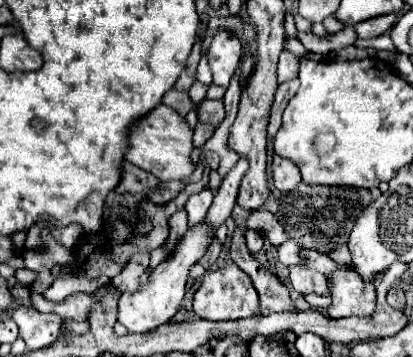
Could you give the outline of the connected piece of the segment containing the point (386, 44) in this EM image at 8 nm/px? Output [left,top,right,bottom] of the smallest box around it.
[354,34,396,50]

